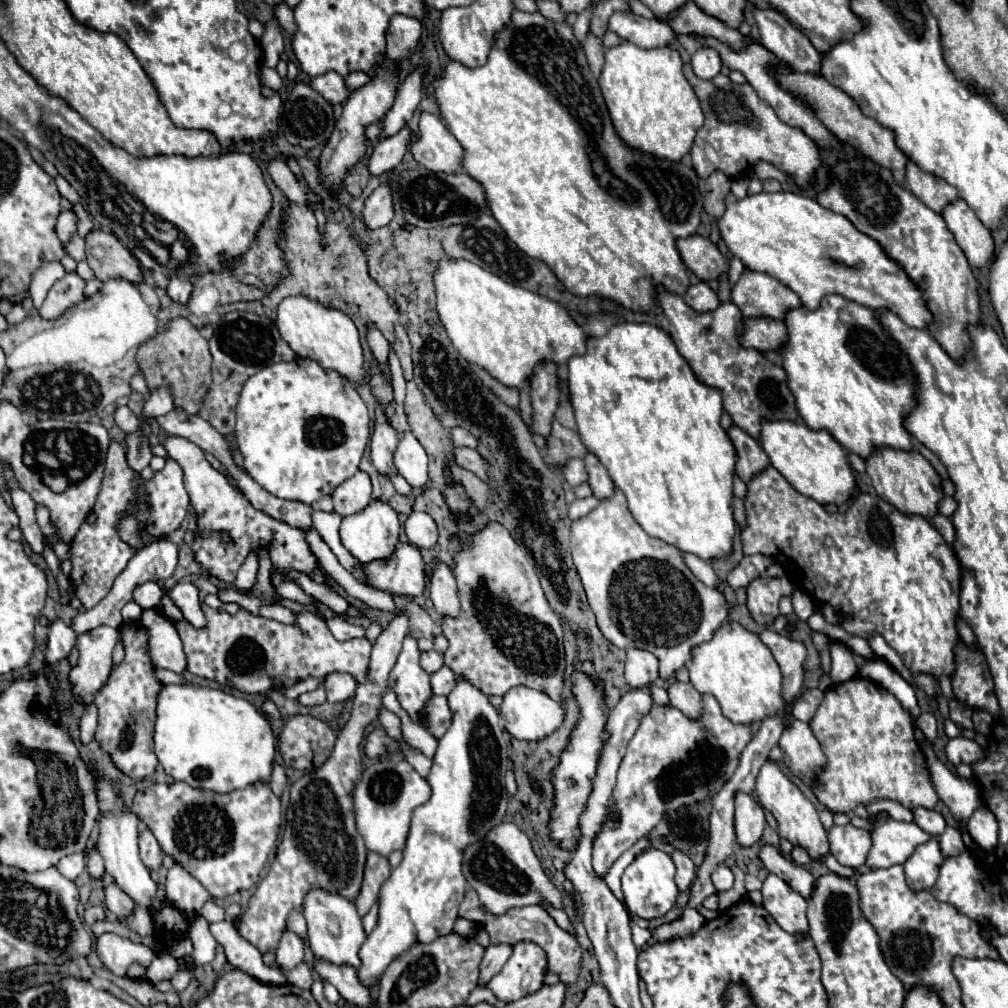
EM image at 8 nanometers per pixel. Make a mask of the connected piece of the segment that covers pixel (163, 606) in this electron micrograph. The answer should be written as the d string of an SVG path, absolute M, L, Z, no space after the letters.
M164 596L162 598L162 602L160 602L160 606L158 606L158 610L166 616L166 618L170 618L172 622L178 622L178 620L184 620L182 618L182 614L180 614L180 610L172 604L172 600L168 598L168 596Z

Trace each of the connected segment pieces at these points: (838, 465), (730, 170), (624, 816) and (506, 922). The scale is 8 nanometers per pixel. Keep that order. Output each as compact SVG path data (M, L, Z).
M762 420L760 430L762 448L770 464L792 484L800 494L820 504L844 504L854 490L852 468L846 462L844 448L824 430L810 430L804 422L796 420Z
M684 64L684 76L694 88L704 112L704 126L698 130L690 150L694 170L700 178L708 178L714 170L722 170L728 178L736 178L746 174L748 166L766 160L790 174L798 186L806 188L810 184L820 166L816 144L800 128L784 124L772 106L758 100L758 94L750 84L734 84L724 74L702 80L692 72L690 64Z
M702 696L702 714L696 720L690 720L672 704L658 706L654 704L652 710L642 718L634 738L628 744L626 756L618 768L618 782L614 794L610 798L610 812L618 818L606 822L598 832L598 844L594 844L592 852L592 868L600 880L604 880L610 866L642 836L646 836L670 810L678 810L696 802L712 800L722 786L732 778L738 768L740 754L746 744L752 740L750 724L732 724L720 710L714 696Z
M466 890L464 902L460 904L460 910L458 910L458 918L470 920L470 922L478 924L480 928L484 928L488 932L492 944L516 944L518 940L532 940L532 942L536 942L546 952L546 958L548 958L546 972L558 974L560 982L564 982L564 984L576 982L578 972L580 972L580 946L578 946L576 938L572 934L564 932L554 922L554 918L550 918L540 906L536 906L536 904L532 904L532 906L518 906L518 908L506 910L502 916L496 916L496 914L490 914L480 904L480 900L478 900L474 890Z

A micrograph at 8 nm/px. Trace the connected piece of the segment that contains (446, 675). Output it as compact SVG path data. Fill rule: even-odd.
M442 666L438 672L430 674L430 684L432 684L434 694L446 696L450 692L450 688L454 686L454 672L448 666Z

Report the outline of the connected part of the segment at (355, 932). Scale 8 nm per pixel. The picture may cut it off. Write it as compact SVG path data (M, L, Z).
M312 888L304 896L302 912L308 924L308 942L314 956L322 956L322 960L330 960L332 964L350 964L358 968L358 950L366 940L366 932L362 928L362 920L354 908L354 902L328 890Z

